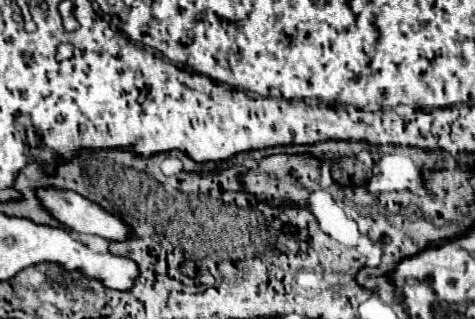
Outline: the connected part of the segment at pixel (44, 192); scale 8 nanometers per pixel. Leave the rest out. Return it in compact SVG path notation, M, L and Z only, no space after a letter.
M40 189L38 197L42 201L42 205L64 225L68 225L70 229L78 231L78 233L88 233L88 235L98 235L106 241L126 241L134 235L134 231L130 229L130 225L126 225L118 215L102 209L98 203L74 193L74 191L62 191L62 189Z

